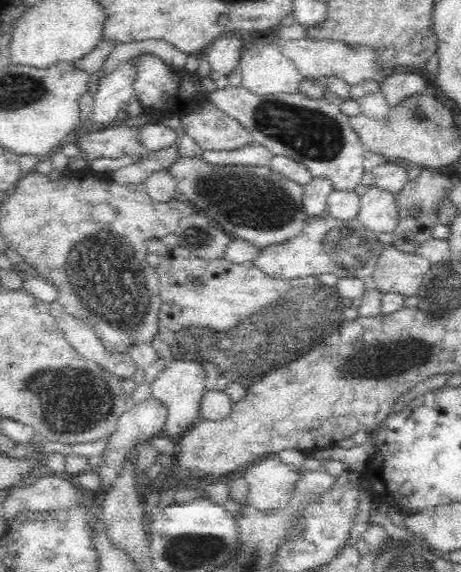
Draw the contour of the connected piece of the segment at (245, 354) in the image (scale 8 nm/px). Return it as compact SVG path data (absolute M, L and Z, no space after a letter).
M180 245L175 248L167 249L159 256L159 263L155 267L159 278L159 297L161 300L160 312L158 313L158 335L171 349L176 360L195 360L202 363L205 368L206 382L205 387L212 390L226 390L230 384L242 384L250 386L258 382L262 376L268 372L288 364L290 361L300 358L312 347L316 347L323 342L335 328L345 319L344 310L350 306L350 299L339 295L335 286L325 285L315 276L305 276L286 279L285 277L273 277L258 268L254 261L247 263L232 263L226 257L214 260L204 260L194 256L188 249Z

